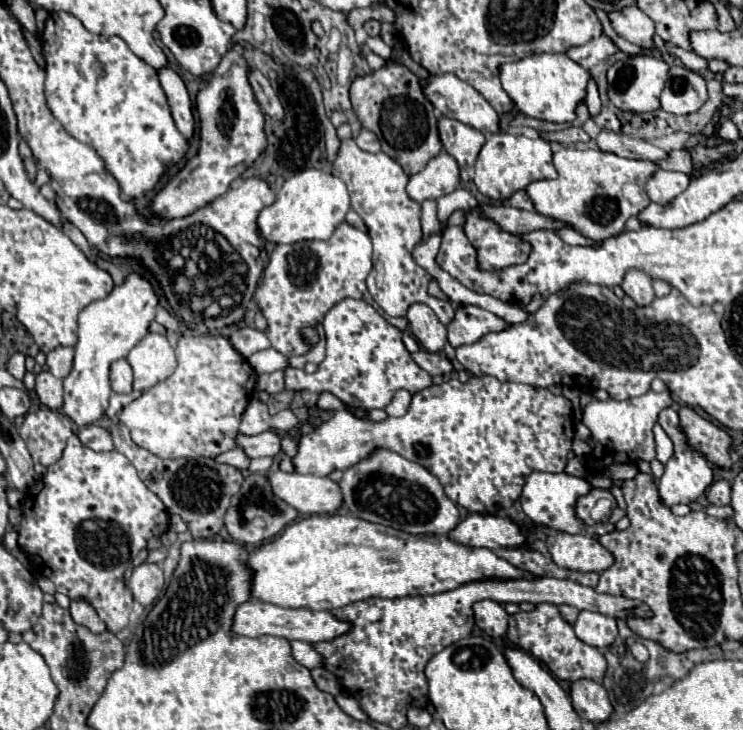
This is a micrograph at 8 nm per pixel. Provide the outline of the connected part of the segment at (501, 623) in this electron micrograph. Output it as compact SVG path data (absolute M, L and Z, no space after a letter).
M481 600L473 604L473 616L475 624L491 638L499 638L507 632L507 620L509 614L505 608L495 600Z

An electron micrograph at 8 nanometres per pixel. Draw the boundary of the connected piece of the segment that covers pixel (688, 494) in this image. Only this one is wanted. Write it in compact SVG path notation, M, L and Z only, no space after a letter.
M665 408L661 410L659 414L659 424L663 426L663 430L667 432L667 436L673 440L675 444L675 454L669 458L669 462L665 464L665 472L659 480L659 498L661 502L671 508L675 504L691 504L695 502L703 492L705 488L713 482L713 470L711 470L711 464L705 460L705 456L701 452L695 452L693 448L687 446L685 442L685 434L679 430L679 418L677 418L677 412L673 408Z

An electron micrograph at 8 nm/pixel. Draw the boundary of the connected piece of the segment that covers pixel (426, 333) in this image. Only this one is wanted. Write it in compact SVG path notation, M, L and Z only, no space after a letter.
M415 302L407 310L409 330L413 338L425 348L427 352L441 352L447 342L447 328L439 322L435 312L421 302Z

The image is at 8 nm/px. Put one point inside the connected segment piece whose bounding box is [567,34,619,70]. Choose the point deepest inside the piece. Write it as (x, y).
(599, 49)

